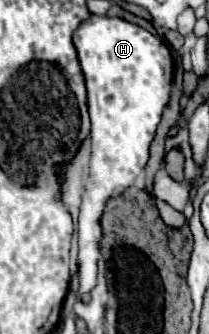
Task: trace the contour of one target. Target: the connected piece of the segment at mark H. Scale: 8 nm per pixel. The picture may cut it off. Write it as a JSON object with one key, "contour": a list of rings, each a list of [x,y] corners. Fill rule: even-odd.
{"contour":[[[91,16],[83,22],[73,42],[79,54],[81,70],[85,74],[89,114],[91,114],[91,164],[89,180],[81,202],[77,222],[79,232],[79,300],[89,302],[91,290],[97,286],[97,262],[101,258],[101,216],[107,198],[117,188],[133,186],[135,178],[145,170],[149,160],[149,146],[161,122],[161,114],[169,102],[173,82],[171,48],[145,28],[121,18]]]}

